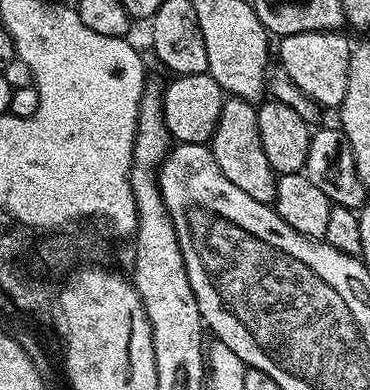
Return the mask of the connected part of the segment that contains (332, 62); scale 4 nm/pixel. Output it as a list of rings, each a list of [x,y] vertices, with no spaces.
[[[339,31],[302,33],[284,37],[277,45],[278,64],[287,72],[289,79],[293,79],[293,83],[297,83],[297,87],[324,110],[334,110],[342,105],[345,87],[349,87],[349,59],[353,45],[343,35]]]

